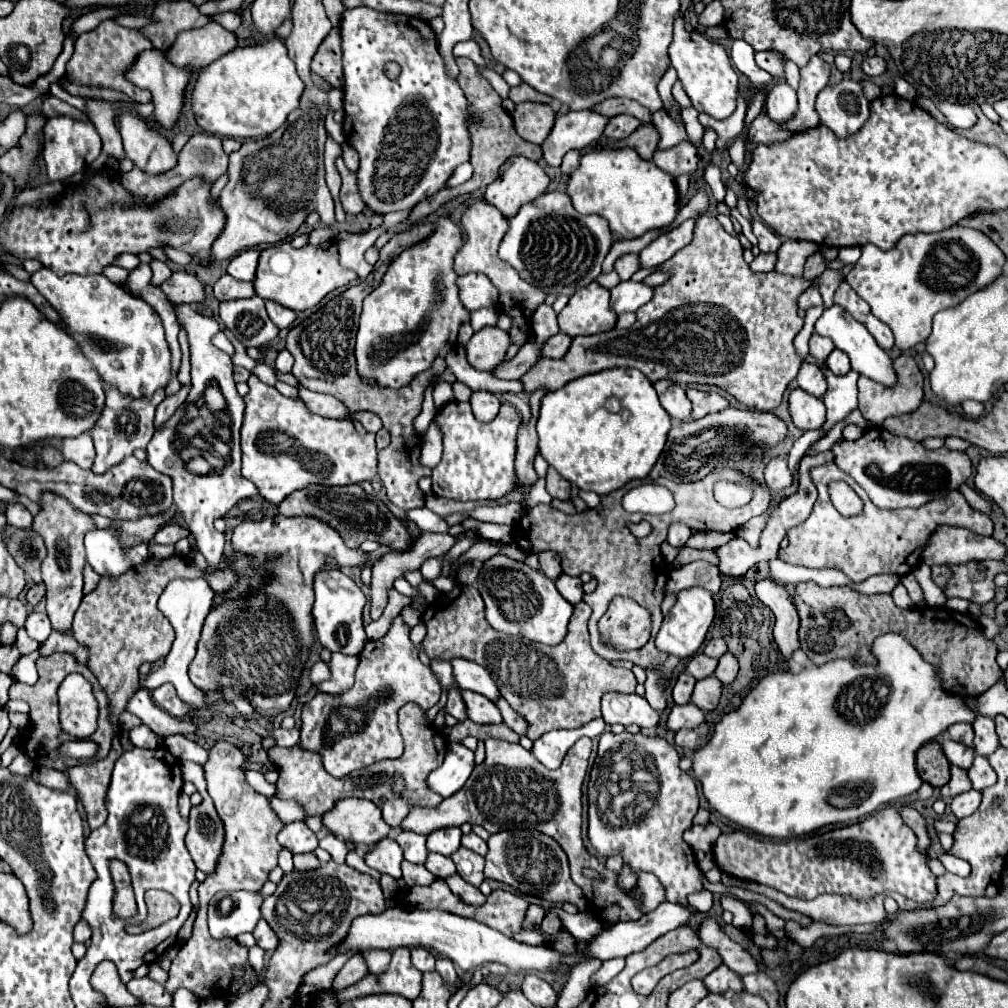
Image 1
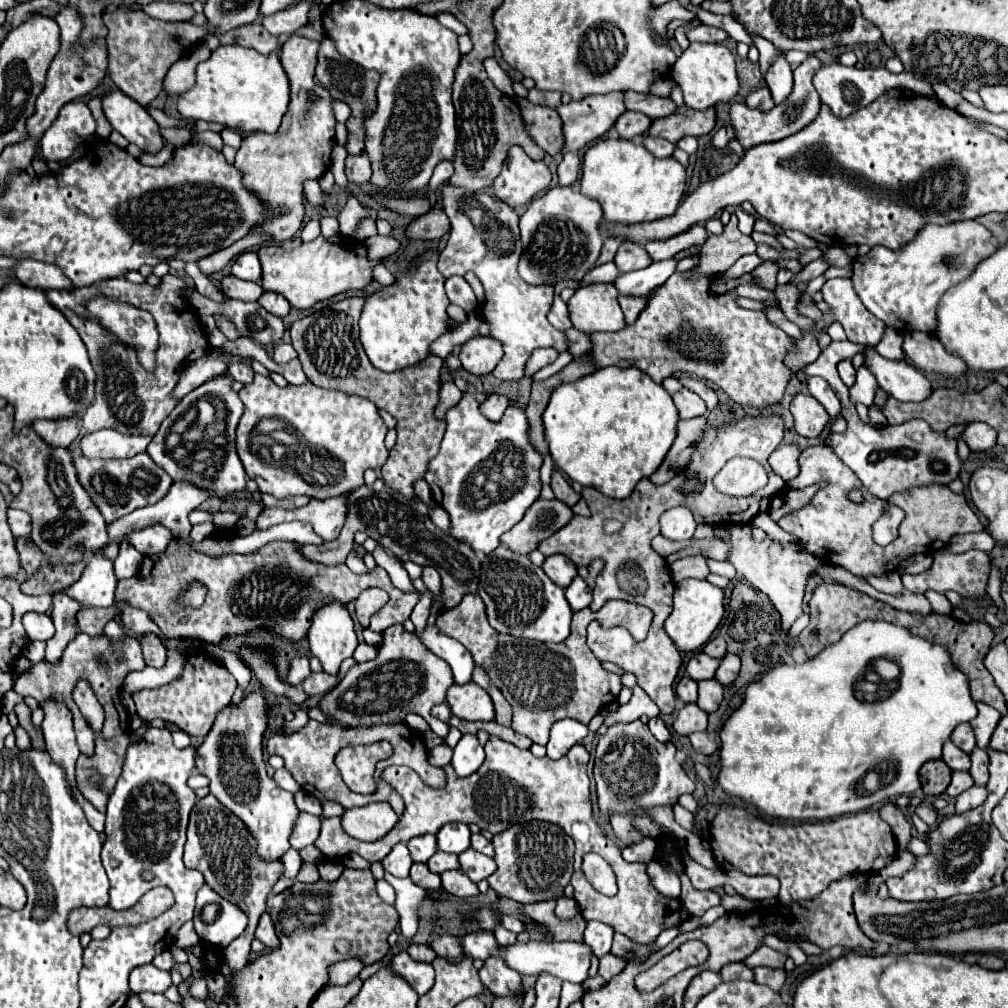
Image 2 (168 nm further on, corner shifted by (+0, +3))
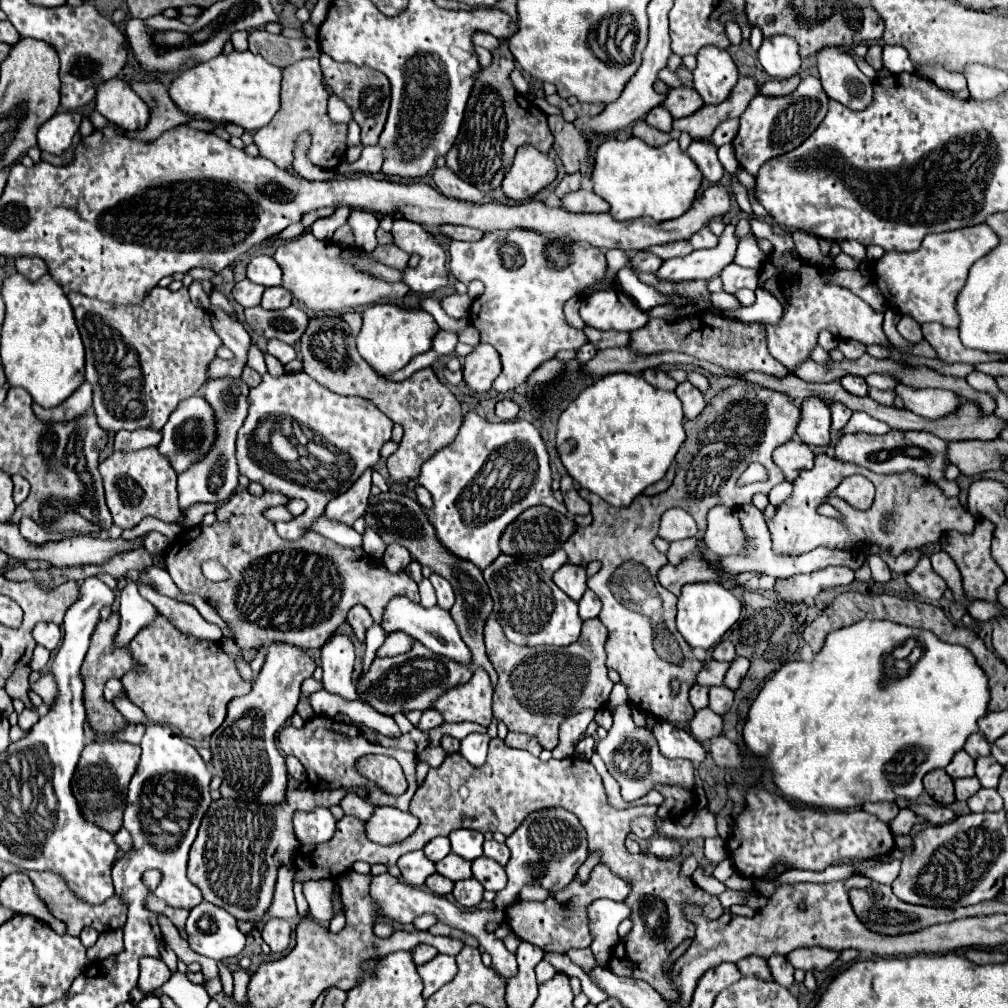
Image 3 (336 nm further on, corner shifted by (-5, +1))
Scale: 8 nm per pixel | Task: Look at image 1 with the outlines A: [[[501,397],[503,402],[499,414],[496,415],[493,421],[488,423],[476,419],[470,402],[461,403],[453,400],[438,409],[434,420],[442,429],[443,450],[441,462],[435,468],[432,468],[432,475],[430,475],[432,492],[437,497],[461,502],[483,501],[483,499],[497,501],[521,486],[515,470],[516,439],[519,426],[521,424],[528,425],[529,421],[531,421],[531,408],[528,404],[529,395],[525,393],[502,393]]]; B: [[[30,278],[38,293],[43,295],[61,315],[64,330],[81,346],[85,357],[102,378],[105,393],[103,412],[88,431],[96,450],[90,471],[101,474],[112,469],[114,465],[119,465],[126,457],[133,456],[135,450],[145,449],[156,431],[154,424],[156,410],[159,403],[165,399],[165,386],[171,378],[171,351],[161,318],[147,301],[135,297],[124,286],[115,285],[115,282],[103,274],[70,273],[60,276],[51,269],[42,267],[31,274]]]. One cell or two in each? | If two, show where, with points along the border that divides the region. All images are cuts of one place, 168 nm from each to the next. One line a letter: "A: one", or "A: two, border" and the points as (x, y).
A: two, border (503, 401), (508, 401), (514, 407), (519, 413), (522, 423)
B: two, border (103, 384), (115, 386), (124, 394), (135, 397), (149, 396), (157, 388), (164, 388)

